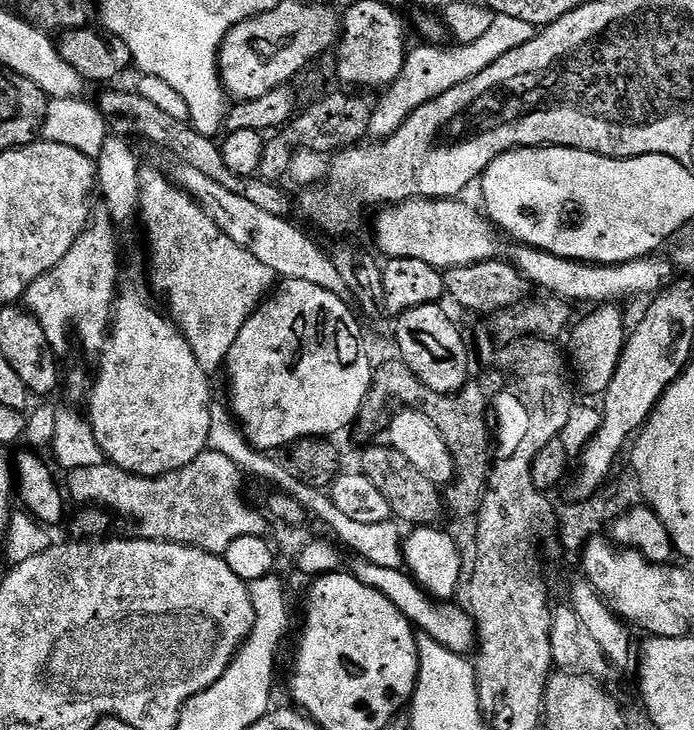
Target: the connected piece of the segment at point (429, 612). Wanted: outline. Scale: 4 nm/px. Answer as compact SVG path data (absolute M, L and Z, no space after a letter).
M366 560L357 561L352 574L368 588L375 589L394 602L395 606L422 634L430 636L435 645L450 649L455 653L467 655L468 650L473 649L475 624L471 615L461 606L454 606L446 602L432 602L426 598L421 588L405 573L403 569L388 569L374 565Z

